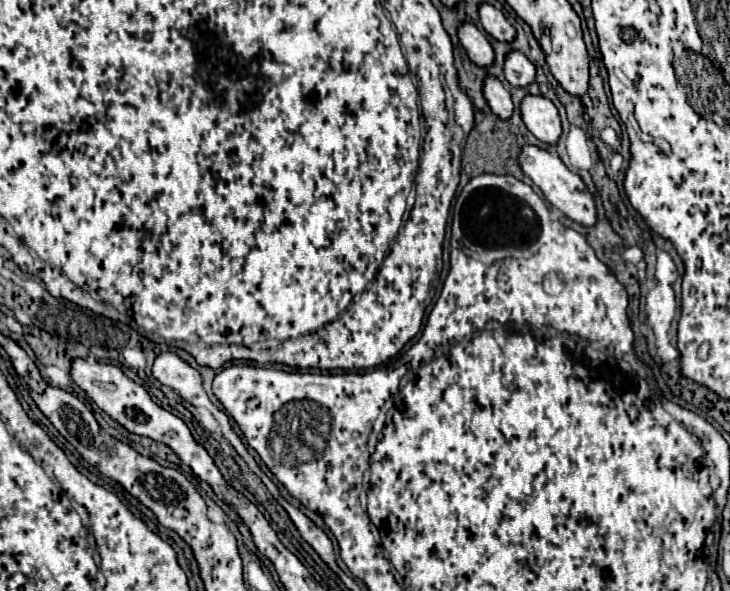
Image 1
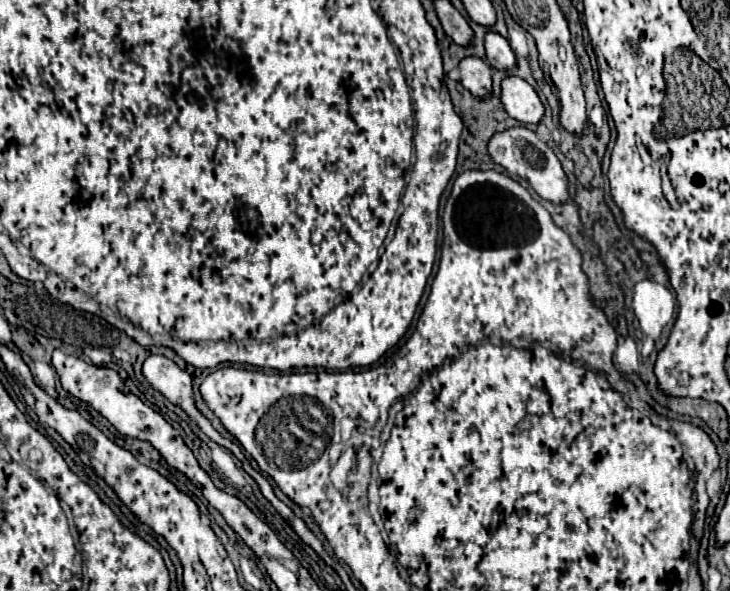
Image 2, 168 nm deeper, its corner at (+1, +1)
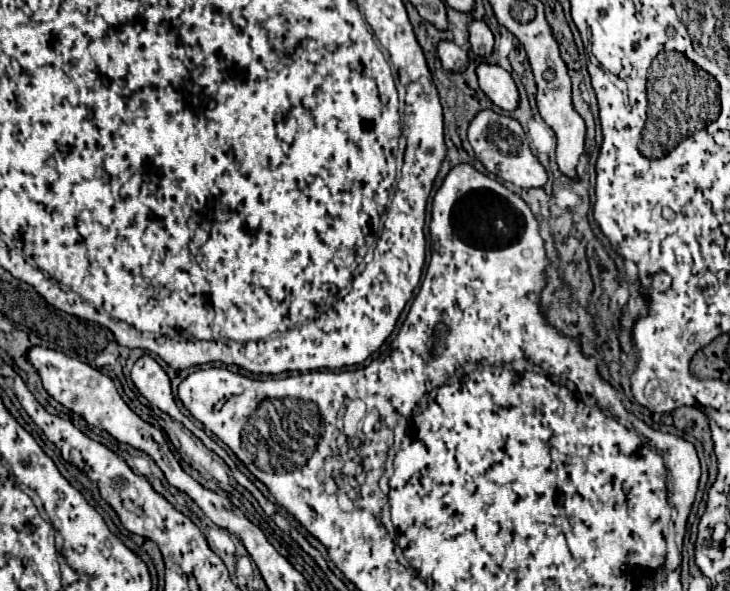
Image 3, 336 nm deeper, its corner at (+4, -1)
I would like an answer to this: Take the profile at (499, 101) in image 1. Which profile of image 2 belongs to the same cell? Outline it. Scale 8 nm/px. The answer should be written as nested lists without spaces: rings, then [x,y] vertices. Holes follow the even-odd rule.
[[[465,56],[459,62],[461,84],[477,98],[489,98],[491,92],[491,66],[475,56]]]

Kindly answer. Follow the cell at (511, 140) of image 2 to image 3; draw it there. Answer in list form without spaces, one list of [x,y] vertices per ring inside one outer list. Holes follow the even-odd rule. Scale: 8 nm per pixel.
[[[482,110],[482,114],[478,114],[474,122],[470,122],[468,140],[474,148],[476,158],[486,166],[488,172],[496,174],[498,178],[512,182],[514,186],[520,188],[542,188],[548,182],[548,172],[532,154],[526,132],[518,120],[494,114],[492,110]]]

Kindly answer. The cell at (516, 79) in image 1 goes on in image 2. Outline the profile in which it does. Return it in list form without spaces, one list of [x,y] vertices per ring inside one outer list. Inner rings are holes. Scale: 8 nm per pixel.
[[[487,30],[487,34],[485,34],[485,52],[487,52],[489,64],[497,70],[507,70],[507,68],[515,66],[515,54],[513,54],[509,42],[493,30]]]

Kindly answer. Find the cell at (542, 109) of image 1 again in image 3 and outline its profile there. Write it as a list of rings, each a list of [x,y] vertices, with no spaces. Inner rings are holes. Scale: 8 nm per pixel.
[[[480,64],[478,66],[478,80],[480,86],[484,90],[484,94],[502,110],[516,110],[520,104],[520,94],[518,94],[518,86],[514,82],[514,78],[510,76],[510,72],[506,72],[500,66],[492,66],[492,64]]]

